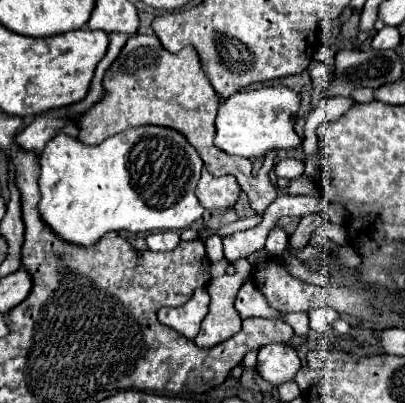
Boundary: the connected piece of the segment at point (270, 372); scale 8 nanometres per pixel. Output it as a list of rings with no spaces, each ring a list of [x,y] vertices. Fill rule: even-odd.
[[[267,344],[259,350],[257,372],[263,380],[279,386],[281,382],[293,380],[295,372],[301,368],[301,360],[293,346],[289,344]]]

